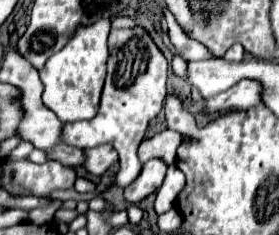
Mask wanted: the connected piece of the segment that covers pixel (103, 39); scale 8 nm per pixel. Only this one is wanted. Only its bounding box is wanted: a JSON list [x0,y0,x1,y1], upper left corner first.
[39,19,109,121]

